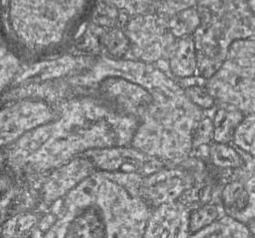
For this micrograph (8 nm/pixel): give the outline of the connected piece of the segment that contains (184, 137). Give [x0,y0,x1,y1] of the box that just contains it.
[60,52,208,161]

